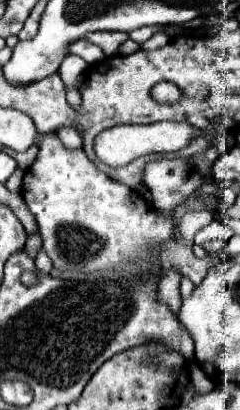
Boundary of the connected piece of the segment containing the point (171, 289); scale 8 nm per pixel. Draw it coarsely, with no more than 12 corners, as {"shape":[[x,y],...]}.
{"shape":[[169,269],[159,283],[157,299],[177,313],[181,305],[177,269]]}

